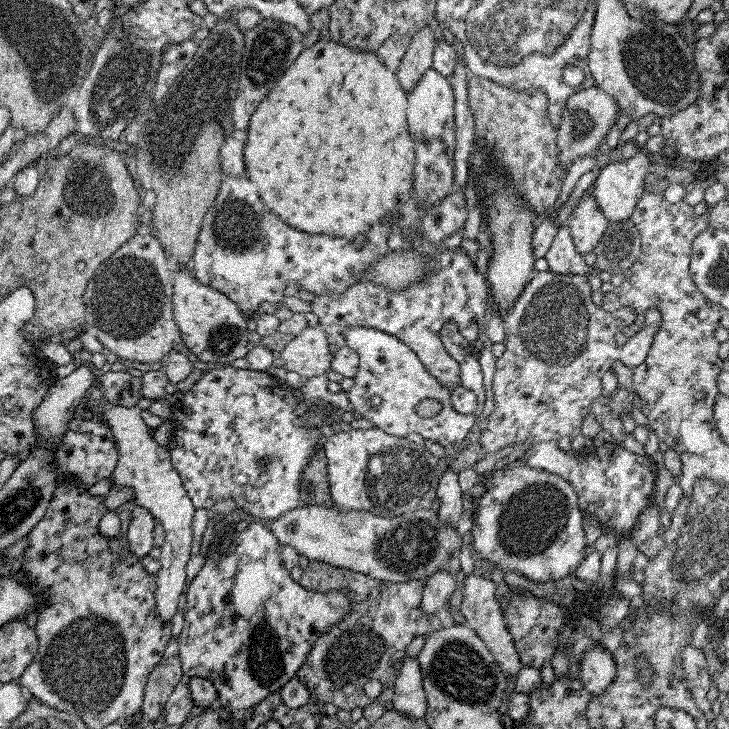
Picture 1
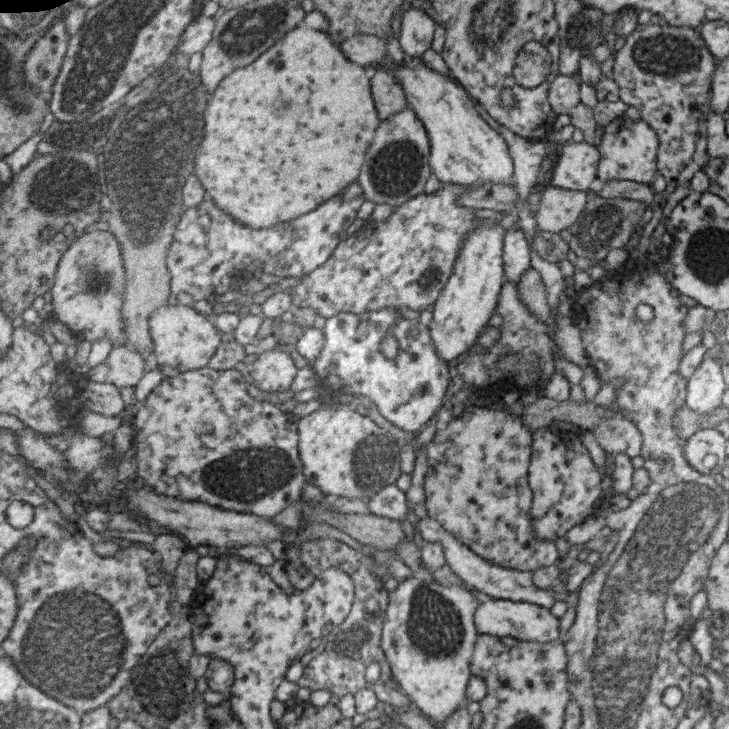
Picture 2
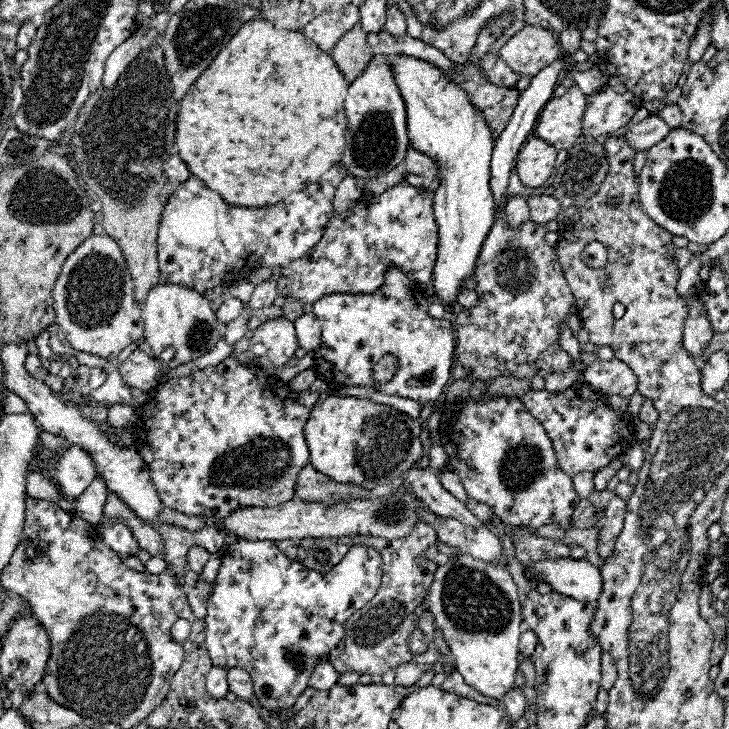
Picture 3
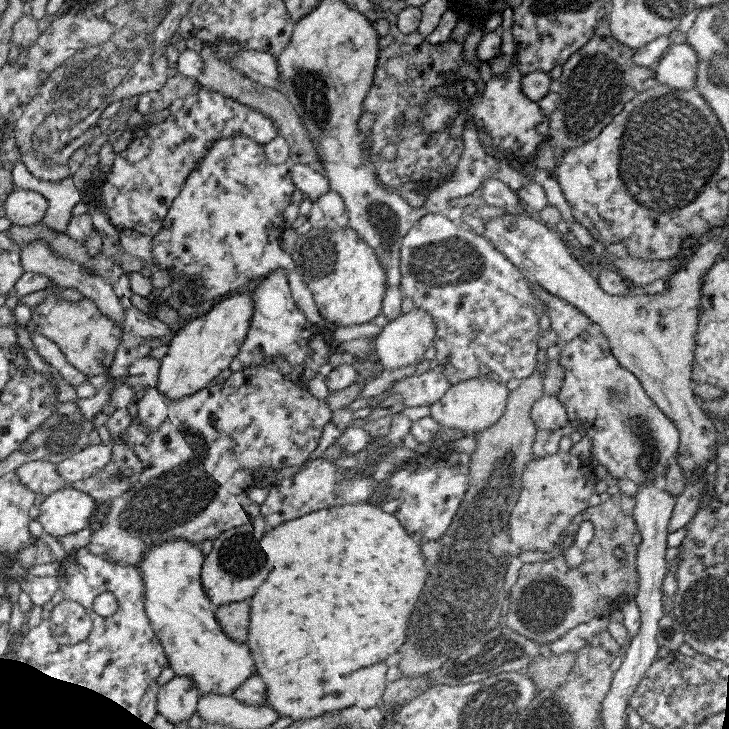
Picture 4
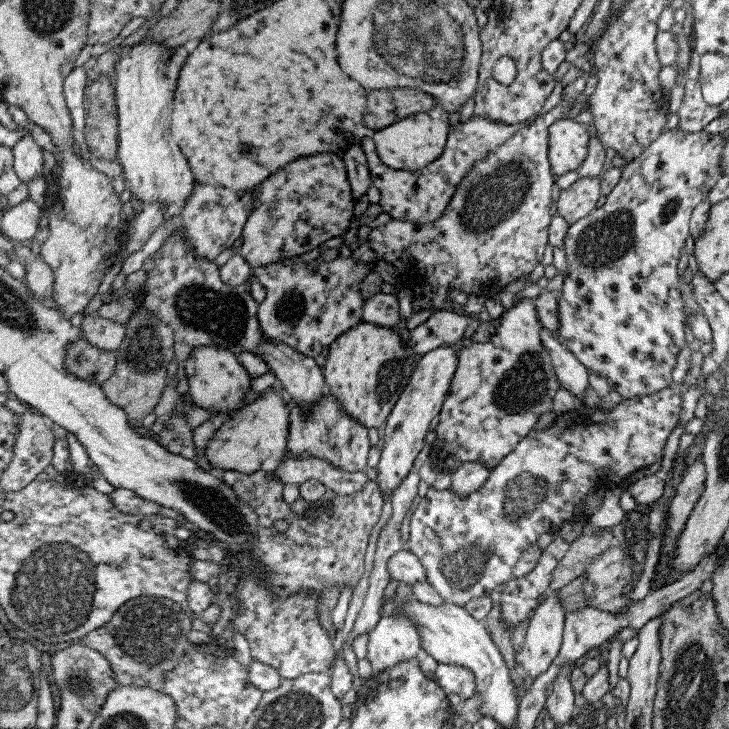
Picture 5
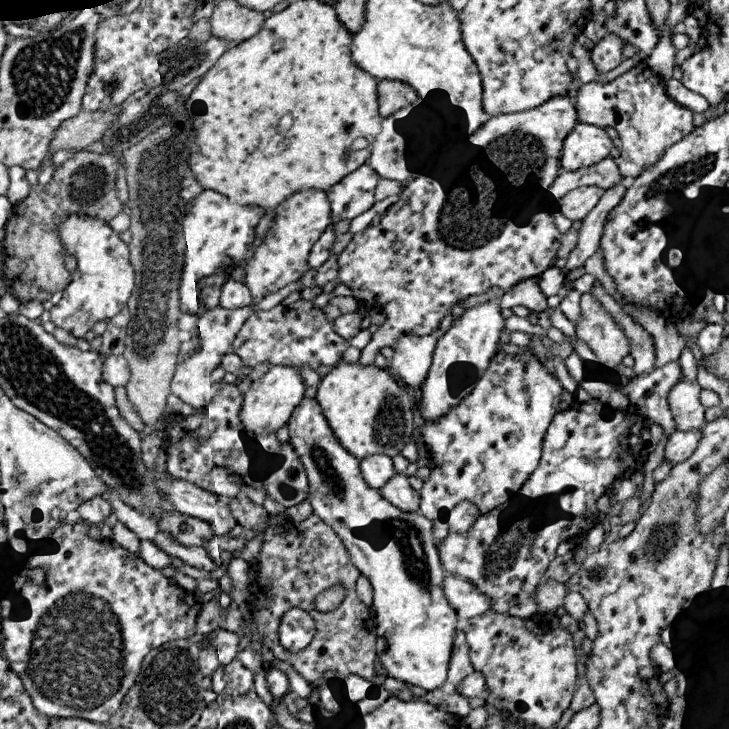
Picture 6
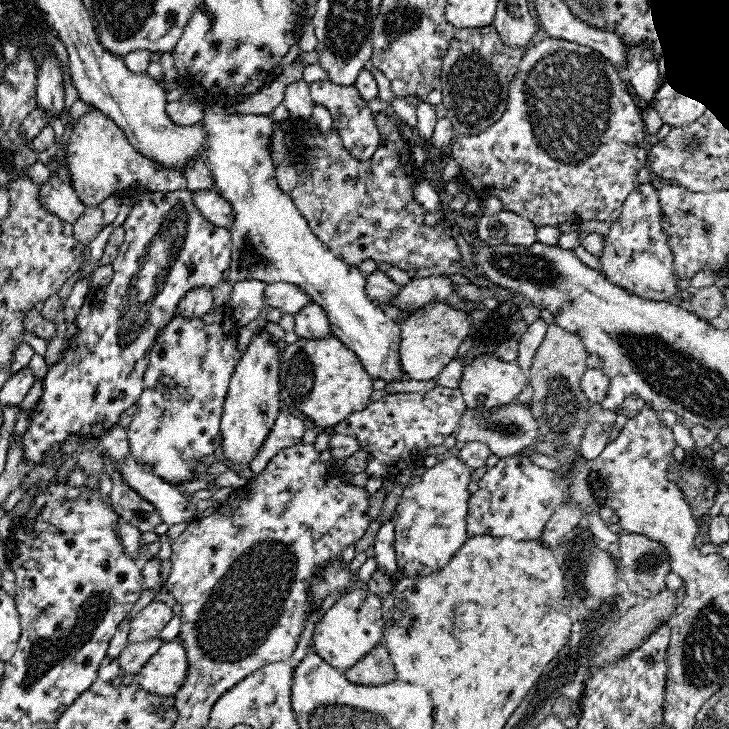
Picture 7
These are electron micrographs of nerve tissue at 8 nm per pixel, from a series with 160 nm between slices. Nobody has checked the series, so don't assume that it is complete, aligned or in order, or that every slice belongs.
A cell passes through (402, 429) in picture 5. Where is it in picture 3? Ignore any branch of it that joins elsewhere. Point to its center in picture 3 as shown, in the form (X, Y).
(441, 122)

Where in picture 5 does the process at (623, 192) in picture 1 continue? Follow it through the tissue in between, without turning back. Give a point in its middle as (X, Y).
(567, 146)

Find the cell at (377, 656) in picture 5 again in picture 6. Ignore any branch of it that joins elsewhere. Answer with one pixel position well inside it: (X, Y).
(416, 628)

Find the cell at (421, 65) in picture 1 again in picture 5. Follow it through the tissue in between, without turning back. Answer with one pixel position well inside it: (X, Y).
(383, 106)

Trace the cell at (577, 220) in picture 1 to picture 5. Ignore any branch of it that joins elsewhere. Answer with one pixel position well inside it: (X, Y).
(583, 197)

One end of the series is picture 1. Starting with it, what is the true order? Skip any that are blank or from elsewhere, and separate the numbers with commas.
1, 3, 2, 4, 6, 7, 5

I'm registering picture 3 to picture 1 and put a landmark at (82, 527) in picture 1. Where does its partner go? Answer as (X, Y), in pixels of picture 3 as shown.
(65, 548)

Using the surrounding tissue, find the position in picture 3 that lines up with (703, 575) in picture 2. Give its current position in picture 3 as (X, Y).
(720, 507)

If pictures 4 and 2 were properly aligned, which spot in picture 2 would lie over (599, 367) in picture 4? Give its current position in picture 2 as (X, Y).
(76, 426)

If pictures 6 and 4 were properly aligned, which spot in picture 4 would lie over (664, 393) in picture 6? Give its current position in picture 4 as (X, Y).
(51, 258)

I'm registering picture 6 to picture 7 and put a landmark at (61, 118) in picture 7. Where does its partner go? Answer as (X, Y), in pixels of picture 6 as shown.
(574, 708)

